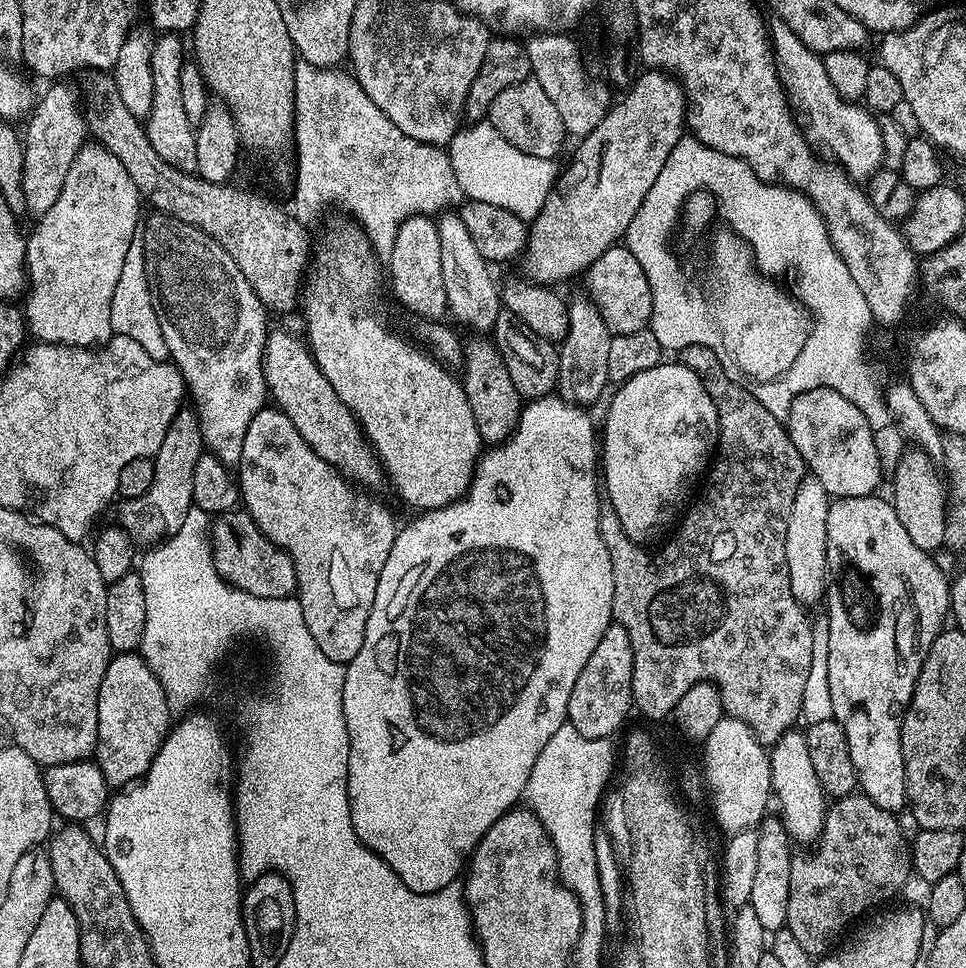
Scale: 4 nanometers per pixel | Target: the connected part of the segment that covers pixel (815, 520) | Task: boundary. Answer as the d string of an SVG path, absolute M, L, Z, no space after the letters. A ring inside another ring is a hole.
M805 475L798 486L798 494L794 494L794 506L790 506L790 522L786 522L786 566L790 578L790 590L797 600L805 606L811 606L825 599L828 587L828 563L826 562L826 518L830 495L826 486L815 476Z

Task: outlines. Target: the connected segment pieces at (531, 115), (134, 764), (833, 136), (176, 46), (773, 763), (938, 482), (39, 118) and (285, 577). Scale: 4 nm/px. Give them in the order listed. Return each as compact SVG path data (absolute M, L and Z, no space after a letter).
M529 78L514 86L506 86L506 90L494 98L494 106L490 106L486 120L498 130L498 134L502 134L502 138L506 138L506 142L510 142L510 146L534 158L555 161L566 141L566 133L553 93L540 84L543 83L539 79Z
M113 655L109 665L106 666L106 674L102 674L102 686L98 690L98 738L94 753L94 763L102 770L109 789L120 790L127 785L135 784L148 772L150 762L154 762L158 750L168 737L170 731L168 719L170 719L168 699L143 656Z
M779 18L773 19L773 24L771 21L770 44L791 95L794 100L796 95L796 100L800 103L802 128L809 141L816 146L821 144L829 152L827 155L848 173L848 179L853 182L863 182L867 176L881 171L884 147L879 121L867 108L859 103L843 100L838 90L834 90L830 77L826 75L823 55L806 47L802 38L798 38L798 34L794 34L794 30L790 30L790 26L783 24Z
M160 34L155 37L152 46L152 69L154 70L154 94L153 102L150 106L150 114L146 118L146 131L148 133L148 141L150 146L154 148L158 154L158 158L162 158L170 166L174 166L180 172L195 173L195 158L197 151L195 150L195 131L194 126L188 118L186 118L185 107L182 106L182 90L180 89L180 75L186 63L184 57L184 48L186 52L186 44L184 44L179 35L176 34Z
M789 730L782 734L782 738L778 738L776 744L771 745L768 761L770 762L770 770L772 771L772 787L771 795L780 803L780 812L778 819L784 824L789 837L797 845L812 846L820 837L820 831L824 825L824 819L828 813L829 801L826 799L822 790L822 782L818 782L818 774L814 774L814 766L810 762L810 749L806 746L806 738L804 732L798 730Z
M911 450L912 452L908 452L904 457L901 458L900 461L896 464L896 485L892 488L892 493L890 493L890 499L894 507L896 507L896 513L898 514L899 520L902 521L902 527L905 528L906 534L910 534L910 542L914 542L914 546L918 546L918 550L922 550L923 552L927 552L929 554L936 554L936 551L941 547L942 549L945 547L946 541L944 539L944 535L946 534L946 526L948 525L948 501L949 499L946 497L946 490L942 481L941 473L938 471L936 473L936 468L934 465L933 457L925 455L924 452L919 450Z
M64 83L49 85L42 98L37 99L27 121L26 134L22 138L24 208L32 218L46 214L46 210L54 206L70 166L88 138L87 120L84 119L80 98Z
M233 510L219 515L211 525L209 539L215 569L229 584L255 597L278 598L295 593L297 575L294 574L293 560L262 534L246 510Z

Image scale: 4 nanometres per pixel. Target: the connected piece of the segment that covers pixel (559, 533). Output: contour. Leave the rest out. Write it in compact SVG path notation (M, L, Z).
M549 394L541 396L539 400L529 400L521 407L520 420L516 423L516 430L499 446L492 446L476 461L476 471L472 474L472 485L460 499L441 508L429 508L421 511L417 520L401 527L394 538L394 546L390 546L390 558L386 558L386 566L382 566L382 574L378 578L378 590L374 594L374 606L370 610L370 618L366 622L366 638L362 638L362 650L354 654L354 658L344 669L344 717L348 723L348 737L350 738L350 758L348 759L348 805L352 828L358 838L375 856L381 856L388 863L390 870L398 874L398 878L411 892L437 892L446 886L457 883L458 877L465 871L466 857L475 850L478 842L502 818L502 814L510 808L517 807L518 801L524 795L524 787L530 778L530 770L534 762L538 762L538 754L542 754L542 746L554 738L558 726L565 724L568 718L568 703L570 690L574 690L574 682L582 674L582 666L594 654L602 634L613 623L612 599L614 598L614 578L612 577L612 563L610 554L602 542L600 533L600 500L602 504L602 488L598 483L598 432L592 429L592 420L587 416L585 409L579 404L571 403L559 395Z

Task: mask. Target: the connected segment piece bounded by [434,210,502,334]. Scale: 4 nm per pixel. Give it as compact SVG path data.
M444 210L435 217L438 232L438 247L442 250L442 286L446 286L446 302L450 316L473 328L473 333L488 334L495 329L496 319L502 310L497 280L492 278L489 261L478 254L466 222L462 222L459 211Z

